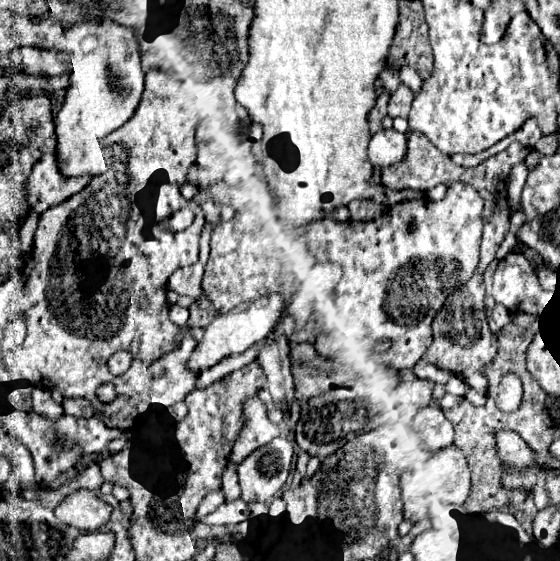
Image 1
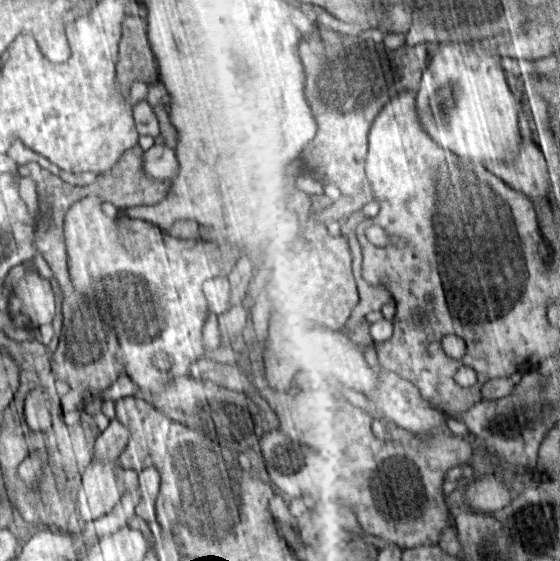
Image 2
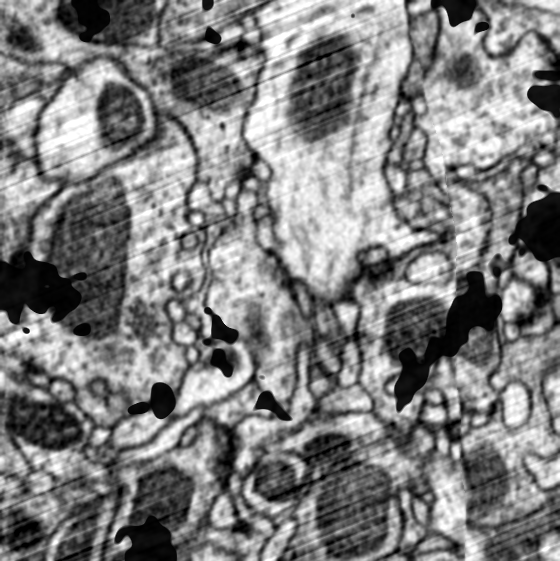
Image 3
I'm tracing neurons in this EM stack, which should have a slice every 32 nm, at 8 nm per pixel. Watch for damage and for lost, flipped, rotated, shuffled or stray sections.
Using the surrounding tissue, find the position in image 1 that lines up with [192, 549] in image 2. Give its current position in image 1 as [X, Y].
[364, 552]

